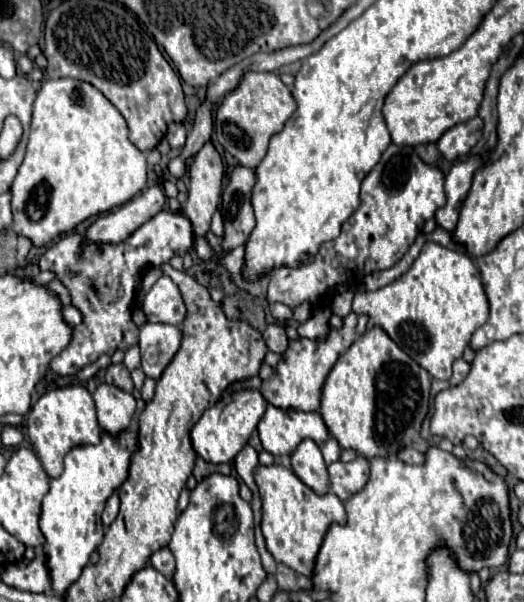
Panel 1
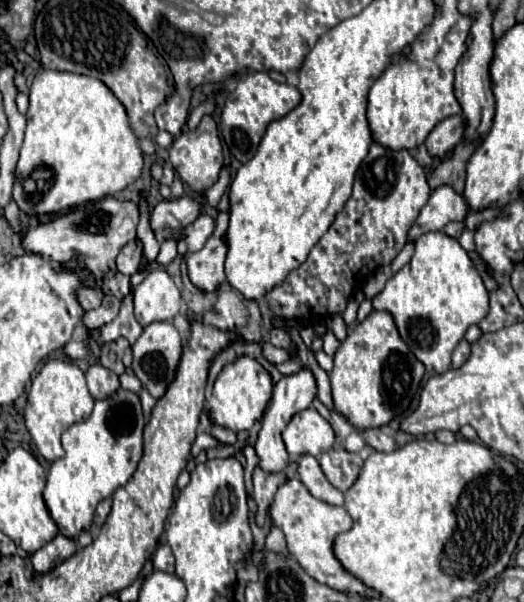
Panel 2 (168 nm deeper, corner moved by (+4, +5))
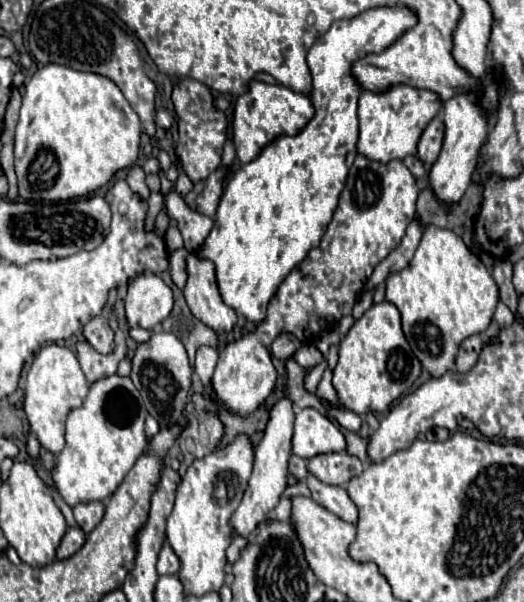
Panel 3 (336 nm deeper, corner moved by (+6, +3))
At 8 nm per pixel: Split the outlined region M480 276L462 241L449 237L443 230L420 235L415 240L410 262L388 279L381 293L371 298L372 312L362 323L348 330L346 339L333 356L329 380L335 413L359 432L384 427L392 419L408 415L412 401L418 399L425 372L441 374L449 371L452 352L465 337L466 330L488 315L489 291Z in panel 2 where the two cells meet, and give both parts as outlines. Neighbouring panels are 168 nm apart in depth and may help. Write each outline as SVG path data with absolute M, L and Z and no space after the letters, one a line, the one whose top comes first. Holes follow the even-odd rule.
M434 230L423 233L415 240L415 250L410 262L388 279L381 293L371 298L371 304L373 310L384 310L392 315L400 338L416 359L425 365L425 370L441 374L450 370L452 352L465 337L466 330L488 315L489 291L480 276L469 252L463 248L462 241L449 237L443 230Z
M372 310L362 323L357 323L352 330L348 330L346 339L341 343L333 356L333 369L329 373L335 413L359 432L384 427L390 424L392 419L408 415L412 401L418 399L420 381L426 370L425 365L416 359L400 338L392 315L384 310Z

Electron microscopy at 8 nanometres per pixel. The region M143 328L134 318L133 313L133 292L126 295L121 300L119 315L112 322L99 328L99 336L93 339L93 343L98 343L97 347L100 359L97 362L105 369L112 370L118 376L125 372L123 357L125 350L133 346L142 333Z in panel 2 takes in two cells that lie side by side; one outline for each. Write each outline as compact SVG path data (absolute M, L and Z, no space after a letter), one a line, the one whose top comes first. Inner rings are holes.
M133 292L126 295L121 300L119 315L112 322L99 328L99 336L93 339L93 343L98 343L98 349L102 346L116 340L118 337L125 337L129 346L133 346L142 333L143 328L134 318L133 313Z
M118 337L116 340L105 344L99 349L100 359L97 362L100 366L104 366L105 369L112 370L118 376L121 376L125 372L125 366L123 365L123 357L125 350L129 347L129 342L125 337Z

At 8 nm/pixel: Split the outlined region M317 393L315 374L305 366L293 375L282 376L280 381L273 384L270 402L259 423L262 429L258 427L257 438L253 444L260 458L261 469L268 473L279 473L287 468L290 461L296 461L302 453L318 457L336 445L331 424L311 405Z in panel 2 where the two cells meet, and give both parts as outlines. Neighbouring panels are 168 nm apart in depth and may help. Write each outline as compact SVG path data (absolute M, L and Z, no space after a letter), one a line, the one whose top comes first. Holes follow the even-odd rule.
M303 366L300 371L293 375L282 376L280 381L273 384L272 396L265 409L265 415L260 421L259 426L262 429L257 429L257 438L253 444L258 457L260 458L259 466L268 473L279 473L287 468L290 464L290 458L282 442L281 433L288 426L288 422L293 415L311 407L314 397L317 397L318 385L314 372L309 367Z
M314 408L293 415L281 433L290 461L296 461L302 453L318 457L336 445L331 424Z

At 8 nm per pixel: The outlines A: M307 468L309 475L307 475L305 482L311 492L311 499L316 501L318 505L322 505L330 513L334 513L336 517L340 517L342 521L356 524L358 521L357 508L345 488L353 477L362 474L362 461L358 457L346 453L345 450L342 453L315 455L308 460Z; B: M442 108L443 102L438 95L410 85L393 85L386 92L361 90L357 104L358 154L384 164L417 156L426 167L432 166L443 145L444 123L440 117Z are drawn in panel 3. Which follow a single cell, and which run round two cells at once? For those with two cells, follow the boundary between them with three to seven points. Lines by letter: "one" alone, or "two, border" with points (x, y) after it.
A: two, border (309, 474), (313, 474), (327, 484), (344, 488)
B: two, border (439, 116), (437, 115), (423, 129), (419, 136), (416, 146), (417, 155)

